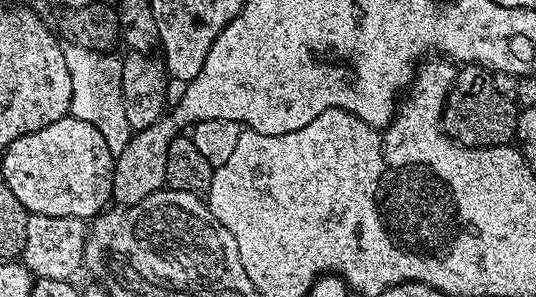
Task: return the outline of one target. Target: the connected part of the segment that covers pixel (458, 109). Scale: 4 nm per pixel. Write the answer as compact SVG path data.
M465 65L458 70L445 96L441 126L446 135L462 147L503 147L516 136L518 118L518 104L506 101L496 92L492 74L484 67Z

